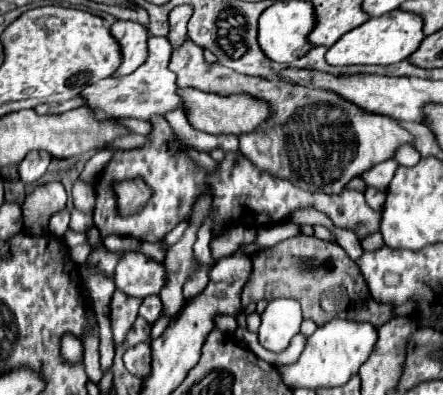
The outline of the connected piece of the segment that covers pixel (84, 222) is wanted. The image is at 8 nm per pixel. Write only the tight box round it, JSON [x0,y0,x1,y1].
[70,210,94,230]

